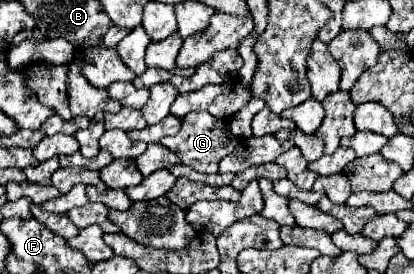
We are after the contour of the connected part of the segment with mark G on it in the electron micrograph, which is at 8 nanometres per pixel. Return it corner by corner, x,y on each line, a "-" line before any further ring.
192,111
190,115
186,115
182,119
182,129
160,141
164,147
168,147
170,151
178,153
182,163
200,171
200,173
218,173
218,163
222,161
222,157
226,157
230,151
234,151
234,147
240,143
240,139
236,135
232,135
228,121
226,119
214,119
210,113
206,111

